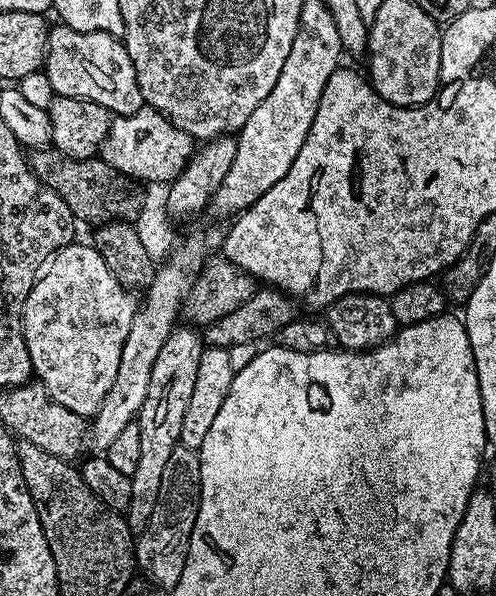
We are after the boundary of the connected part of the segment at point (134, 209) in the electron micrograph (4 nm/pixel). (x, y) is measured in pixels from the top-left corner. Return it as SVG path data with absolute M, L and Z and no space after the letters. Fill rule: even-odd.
M53 147L33 148L27 154L30 171L47 190L54 191L68 205L75 220L93 225L115 221L133 221L140 213L142 195L127 183L127 176L104 162L100 157L92 159L70 158Z

